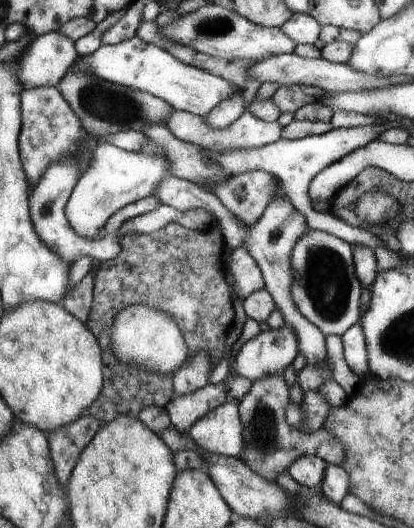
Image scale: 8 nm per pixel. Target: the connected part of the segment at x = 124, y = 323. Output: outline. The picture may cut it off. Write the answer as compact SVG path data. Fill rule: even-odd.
M137 304L123 308L113 318L111 347L115 357L126 366L139 366L167 374L184 363L187 348L177 324L162 311Z

